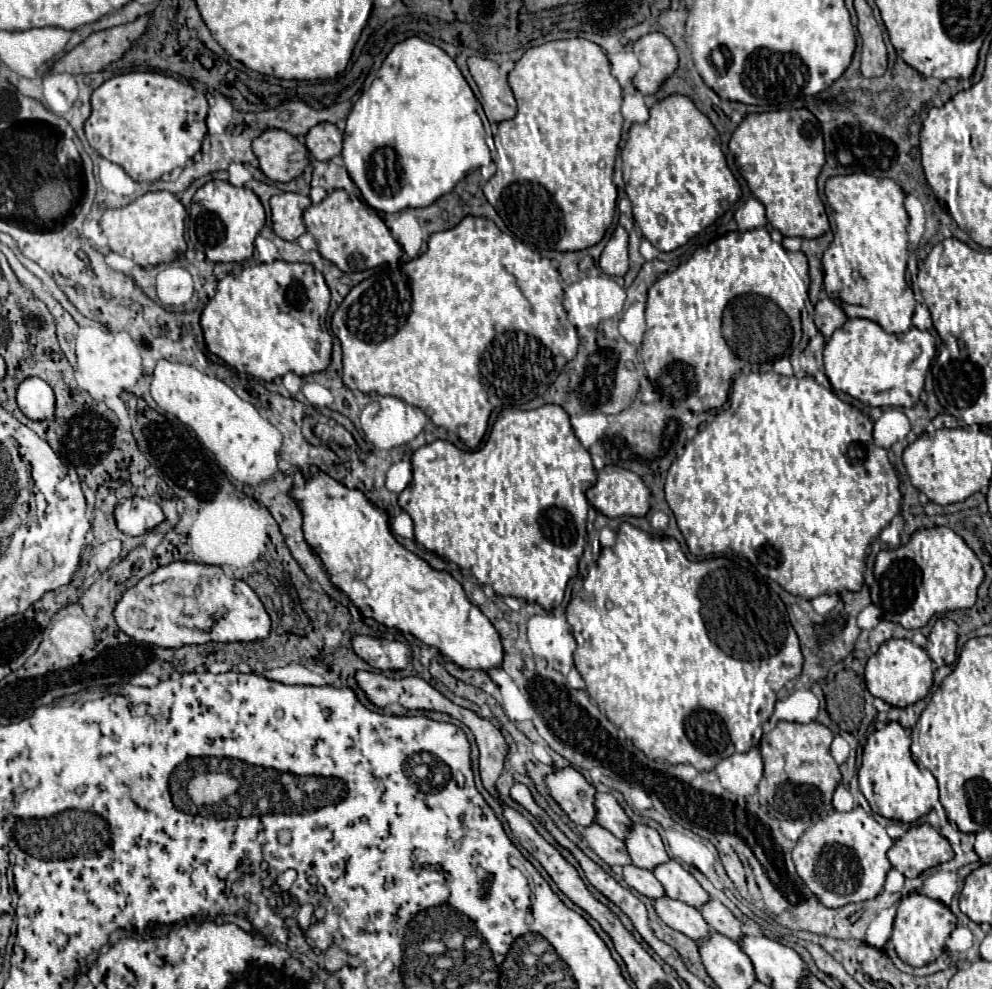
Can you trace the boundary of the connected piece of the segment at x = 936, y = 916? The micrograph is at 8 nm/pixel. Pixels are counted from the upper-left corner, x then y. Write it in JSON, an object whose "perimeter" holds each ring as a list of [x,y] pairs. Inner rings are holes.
{"perimeter":[[[910,894],[898,904],[898,912],[894,918],[894,932],[890,936],[890,942],[896,954],[900,956],[900,960],[904,960],[910,966],[924,966],[940,958],[940,954],[944,952],[946,938],[950,936],[954,928],[956,928],[956,916],[946,904],[932,900],[928,896],[922,896],[922,894]]]}

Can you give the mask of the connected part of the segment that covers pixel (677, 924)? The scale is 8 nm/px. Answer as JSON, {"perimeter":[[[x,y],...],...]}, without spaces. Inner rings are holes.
{"perimeter":[[[664,896],[654,902],[654,908],[670,928],[686,934],[692,940],[708,940],[712,934],[712,928],[702,918],[702,914],[688,904],[682,904],[680,900],[670,900]]]}

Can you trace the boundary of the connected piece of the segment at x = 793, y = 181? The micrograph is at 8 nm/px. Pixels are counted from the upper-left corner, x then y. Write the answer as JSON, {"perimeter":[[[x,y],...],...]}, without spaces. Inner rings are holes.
{"perimeter":[[[775,110],[750,114],[734,130],[730,152],[736,156],[736,168],[748,182],[752,194],[762,200],[768,222],[782,236],[818,238],[830,228],[816,190],[816,178],[824,166],[824,142],[820,122],[812,112]]]}

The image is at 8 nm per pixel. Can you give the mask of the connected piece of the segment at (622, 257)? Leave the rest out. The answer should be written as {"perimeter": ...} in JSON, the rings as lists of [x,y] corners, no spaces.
{"perimeter":[[[616,226],[614,236],[608,240],[600,256],[600,268],[608,276],[624,276],[628,272],[628,232],[622,226]]]}

